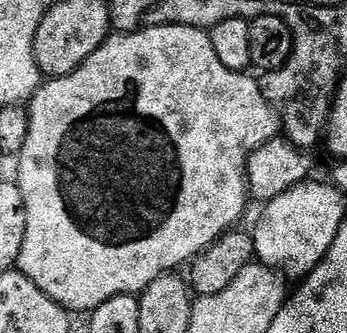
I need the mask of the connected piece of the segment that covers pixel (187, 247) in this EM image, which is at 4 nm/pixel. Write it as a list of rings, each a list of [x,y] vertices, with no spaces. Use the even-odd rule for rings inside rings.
[[[166,21],[160,24],[160,27],[144,26],[142,29],[112,34],[73,73],[44,82],[29,103],[31,125],[17,159],[17,182],[23,194],[23,208],[27,211],[27,233],[17,270],[68,313],[93,313],[105,301],[119,295],[138,296],[146,291],[152,281],[174,272],[179,269],[175,267],[182,263],[190,264],[215,240],[232,230],[249,204],[247,158],[252,151],[276,138],[281,131],[280,120],[259,88],[260,80],[255,77],[250,79],[250,74],[241,71],[225,69],[225,65],[221,65],[221,57],[217,57],[217,49],[213,49],[210,34],[204,28],[173,25]]]

